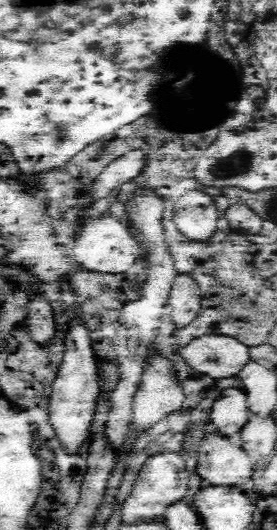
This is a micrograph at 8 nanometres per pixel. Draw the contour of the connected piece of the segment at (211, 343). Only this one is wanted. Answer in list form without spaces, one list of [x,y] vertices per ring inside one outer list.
[[[202,335],[182,349],[184,361],[214,381],[234,377],[250,361],[250,347],[228,335]]]

